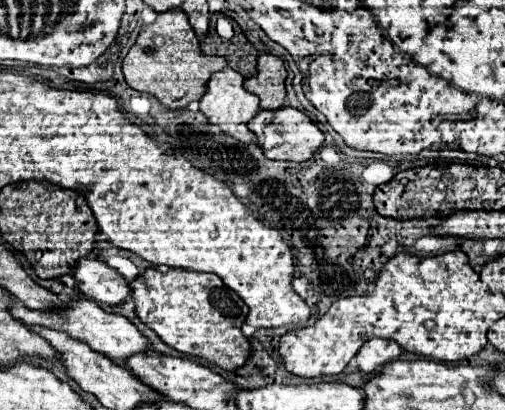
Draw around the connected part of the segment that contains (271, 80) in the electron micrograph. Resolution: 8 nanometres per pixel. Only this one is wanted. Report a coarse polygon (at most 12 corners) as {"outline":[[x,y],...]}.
{"outline":[[261,54],[257,74],[245,90],[259,96],[261,108],[285,102],[283,60]]}

